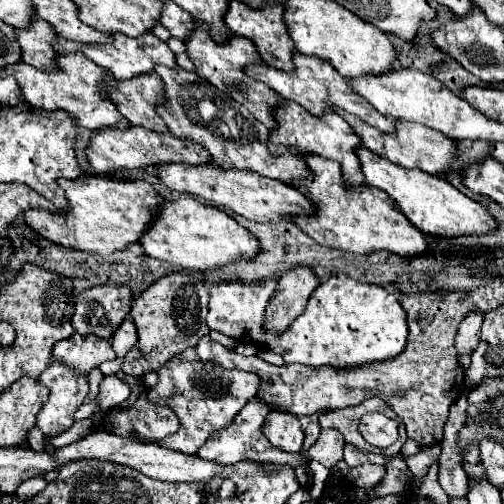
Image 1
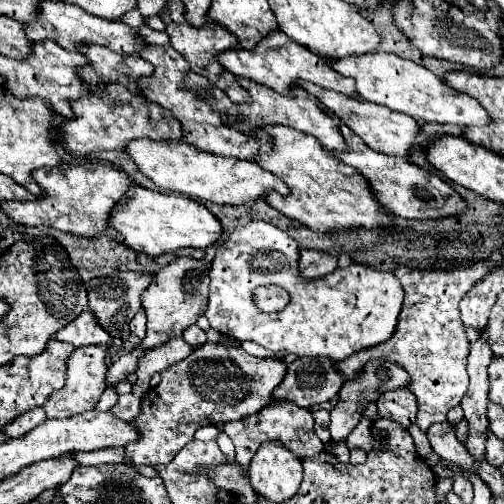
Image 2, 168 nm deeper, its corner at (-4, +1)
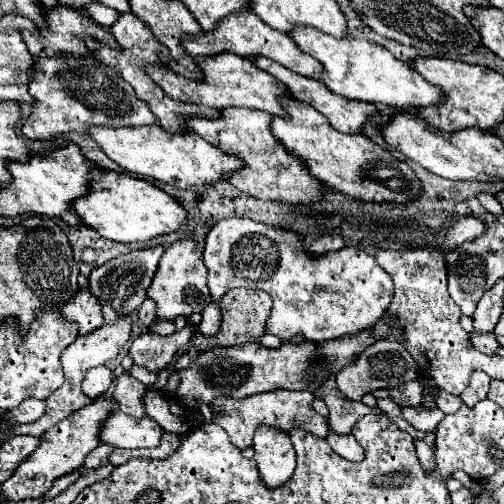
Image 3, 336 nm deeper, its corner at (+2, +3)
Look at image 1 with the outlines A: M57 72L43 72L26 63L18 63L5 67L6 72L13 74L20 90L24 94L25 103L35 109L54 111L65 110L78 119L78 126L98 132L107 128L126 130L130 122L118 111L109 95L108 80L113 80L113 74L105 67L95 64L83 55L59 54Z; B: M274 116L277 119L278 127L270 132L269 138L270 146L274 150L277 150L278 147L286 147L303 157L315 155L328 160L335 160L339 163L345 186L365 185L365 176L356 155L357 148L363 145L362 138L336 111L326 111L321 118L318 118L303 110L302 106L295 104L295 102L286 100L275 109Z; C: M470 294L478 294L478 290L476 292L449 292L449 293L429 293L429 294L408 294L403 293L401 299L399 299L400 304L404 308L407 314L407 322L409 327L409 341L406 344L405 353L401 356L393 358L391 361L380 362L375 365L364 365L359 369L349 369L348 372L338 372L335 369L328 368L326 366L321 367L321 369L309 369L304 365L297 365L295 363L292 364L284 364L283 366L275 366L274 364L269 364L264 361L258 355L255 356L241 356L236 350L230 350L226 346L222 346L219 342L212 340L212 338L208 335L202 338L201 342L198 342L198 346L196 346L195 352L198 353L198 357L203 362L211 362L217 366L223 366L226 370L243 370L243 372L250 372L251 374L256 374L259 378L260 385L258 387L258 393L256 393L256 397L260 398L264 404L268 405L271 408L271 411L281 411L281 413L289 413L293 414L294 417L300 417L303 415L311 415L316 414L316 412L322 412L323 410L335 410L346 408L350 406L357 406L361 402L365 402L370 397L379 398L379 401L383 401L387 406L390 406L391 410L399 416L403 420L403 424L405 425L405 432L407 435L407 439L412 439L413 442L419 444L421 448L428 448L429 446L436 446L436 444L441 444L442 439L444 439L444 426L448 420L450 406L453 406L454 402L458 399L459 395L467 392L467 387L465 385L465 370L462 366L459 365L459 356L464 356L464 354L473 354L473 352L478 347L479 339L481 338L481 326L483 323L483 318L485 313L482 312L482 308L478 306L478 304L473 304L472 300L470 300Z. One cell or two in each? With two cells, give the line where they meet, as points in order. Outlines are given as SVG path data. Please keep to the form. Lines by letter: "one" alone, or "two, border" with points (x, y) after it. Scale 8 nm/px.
A: one
B: one
C: two, border (481, 311), (474, 310), (469, 312), (457, 327), (453, 338), (453, 345), (458, 356)

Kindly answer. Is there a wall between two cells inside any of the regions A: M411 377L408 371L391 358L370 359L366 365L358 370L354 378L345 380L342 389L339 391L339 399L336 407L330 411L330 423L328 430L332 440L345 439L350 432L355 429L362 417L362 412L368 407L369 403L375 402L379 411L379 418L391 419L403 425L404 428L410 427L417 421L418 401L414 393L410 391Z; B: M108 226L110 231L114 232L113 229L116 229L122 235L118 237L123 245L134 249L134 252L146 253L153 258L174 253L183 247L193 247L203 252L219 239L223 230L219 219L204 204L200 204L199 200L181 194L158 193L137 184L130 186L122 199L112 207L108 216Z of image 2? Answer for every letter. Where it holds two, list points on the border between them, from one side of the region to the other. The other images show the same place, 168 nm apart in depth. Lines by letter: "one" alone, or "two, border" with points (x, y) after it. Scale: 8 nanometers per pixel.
A: two, border (407, 388), (387, 391), (376, 402)
B: one

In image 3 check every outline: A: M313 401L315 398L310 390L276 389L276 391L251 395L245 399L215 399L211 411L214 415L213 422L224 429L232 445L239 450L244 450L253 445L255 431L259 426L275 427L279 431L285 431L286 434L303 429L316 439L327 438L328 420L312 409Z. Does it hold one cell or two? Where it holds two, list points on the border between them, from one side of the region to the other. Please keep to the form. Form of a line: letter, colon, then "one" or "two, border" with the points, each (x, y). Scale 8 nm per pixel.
A: one

